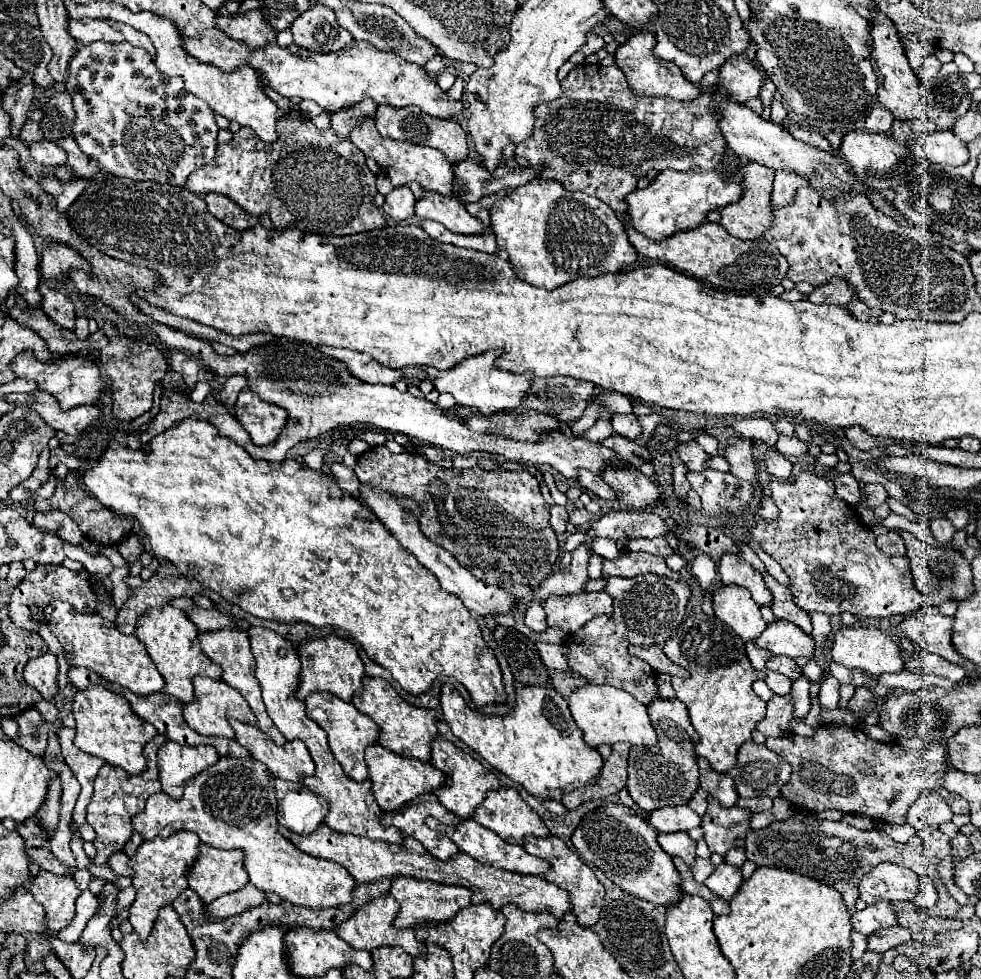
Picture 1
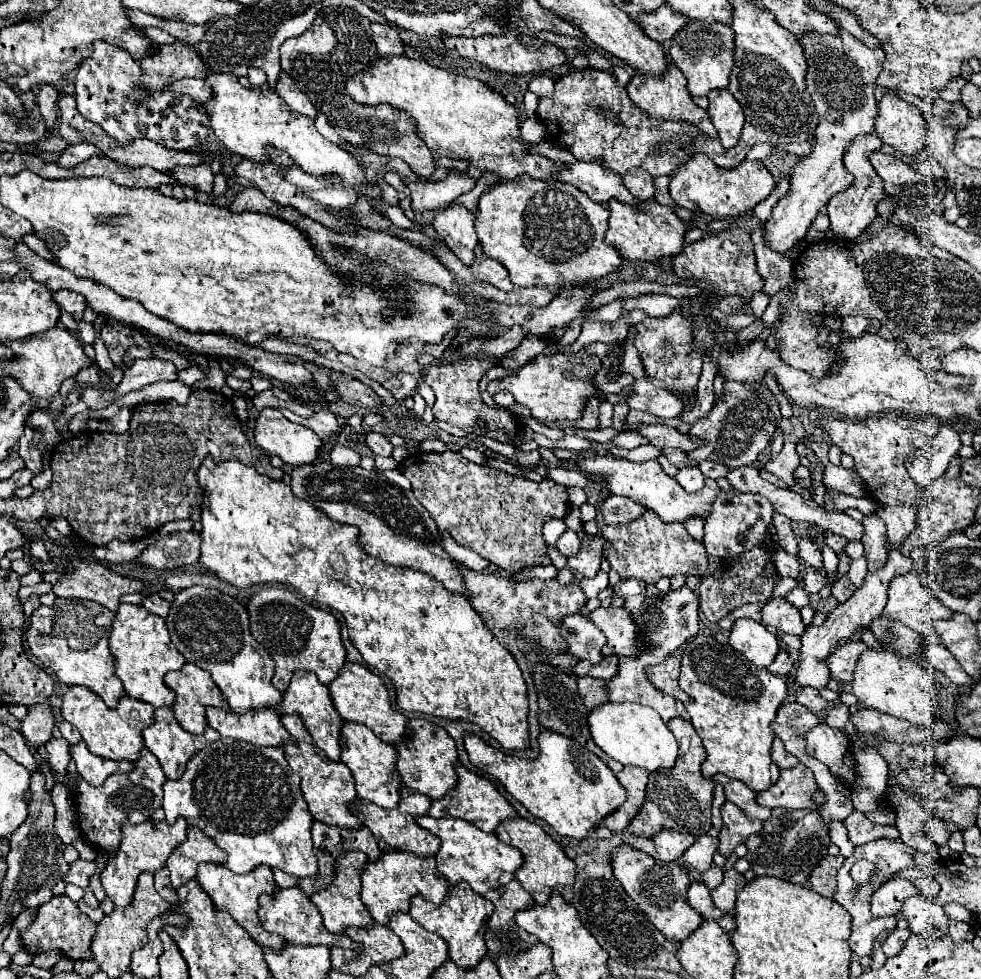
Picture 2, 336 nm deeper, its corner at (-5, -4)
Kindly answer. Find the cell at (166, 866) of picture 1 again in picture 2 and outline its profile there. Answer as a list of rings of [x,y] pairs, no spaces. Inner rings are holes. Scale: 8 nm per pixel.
[[[147,820],[143,824],[123,828],[123,840],[117,850],[117,858],[113,862],[109,862],[105,872],[101,874],[101,882],[107,892],[107,898],[113,900],[115,908],[129,906],[129,902],[133,900],[133,892],[137,888],[137,876],[141,872],[155,874],[157,870],[161,870],[165,866],[167,858],[171,856],[173,848],[177,848],[177,844],[185,842],[185,836],[187,836],[187,822],[185,820],[177,820],[173,826],[169,826],[165,820],[163,822]]]

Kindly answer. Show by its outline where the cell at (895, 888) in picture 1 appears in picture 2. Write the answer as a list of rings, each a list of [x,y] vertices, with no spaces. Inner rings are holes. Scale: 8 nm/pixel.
[[[923,894],[905,898],[901,914],[909,922],[913,934],[921,934],[925,938],[943,938],[947,934],[949,928],[947,914],[935,900],[929,900]]]

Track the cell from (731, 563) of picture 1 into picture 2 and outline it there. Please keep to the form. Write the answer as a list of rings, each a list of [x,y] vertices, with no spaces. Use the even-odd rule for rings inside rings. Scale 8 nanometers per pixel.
[[[769,598],[761,608],[761,618],[765,626],[779,628],[787,634],[801,636],[801,632],[805,630],[799,610],[785,598]]]

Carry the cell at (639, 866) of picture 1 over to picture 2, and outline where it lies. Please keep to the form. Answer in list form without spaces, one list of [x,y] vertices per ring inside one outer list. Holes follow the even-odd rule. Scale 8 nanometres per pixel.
[[[621,844],[611,852],[611,868],[623,890],[635,900],[635,904],[641,908],[641,912],[645,912],[645,916],[659,932],[675,942],[681,942],[699,928],[703,918],[687,902],[687,888],[691,884],[687,870],[677,862],[661,866],[657,864],[661,864],[661,860],[637,848],[629,848],[627,844]]]

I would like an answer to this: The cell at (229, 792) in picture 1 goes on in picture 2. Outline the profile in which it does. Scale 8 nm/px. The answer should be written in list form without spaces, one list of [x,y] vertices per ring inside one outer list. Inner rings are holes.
[[[221,738],[197,752],[189,760],[183,778],[167,780],[163,792],[165,820],[173,824],[177,818],[185,818],[189,826],[199,826],[221,850],[227,852],[225,866],[235,874],[247,874],[257,866],[269,866],[295,878],[317,876],[317,856],[311,844],[313,816],[303,800],[299,776],[289,768],[283,748],[253,746],[243,740]]]

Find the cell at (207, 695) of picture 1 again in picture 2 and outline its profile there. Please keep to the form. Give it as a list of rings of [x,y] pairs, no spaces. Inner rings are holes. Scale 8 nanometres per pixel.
[[[187,662],[181,670],[167,672],[165,684],[177,694],[177,700],[173,704],[177,722],[191,734],[199,736],[201,732],[205,732],[207,706],[231,712],[231,708],[225,704],[225,696],[221,696],[221,690],[217,688],[217,684],[213,684],[209,672],[197,668],[191,662]]]

